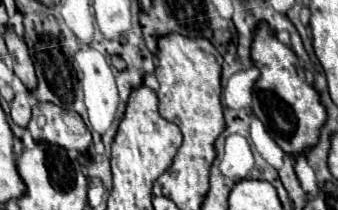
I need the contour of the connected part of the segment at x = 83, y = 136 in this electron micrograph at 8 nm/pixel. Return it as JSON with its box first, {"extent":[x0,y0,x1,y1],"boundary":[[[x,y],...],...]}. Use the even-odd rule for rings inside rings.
{"extent":[26,103,92,153],"boundary":[[[38,103],[32,109],[32,119],[26,129],[36,141],[48,141],[78,153],[86,153],[92,141],[92,135],[78,113],[60,109],[52,103]]]}

